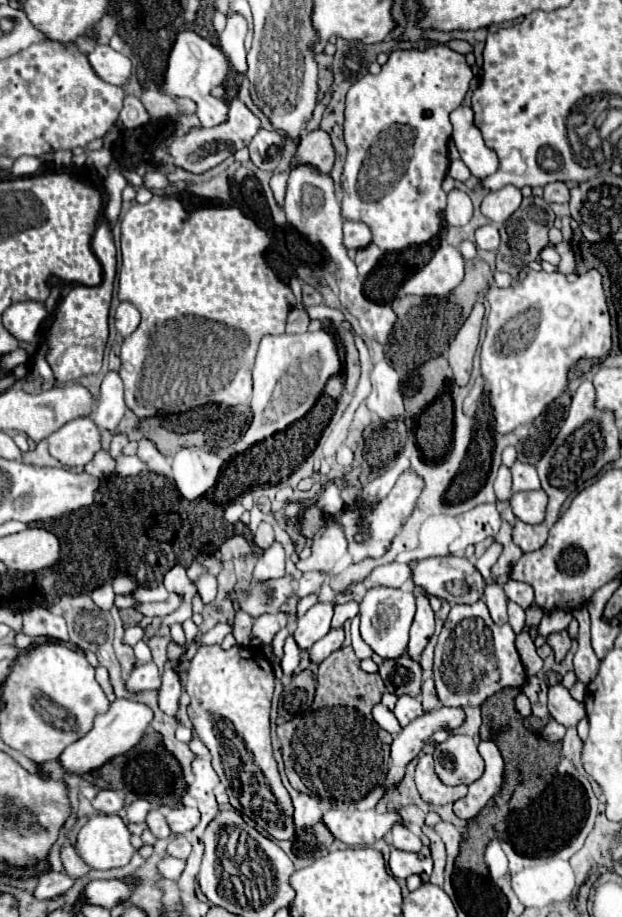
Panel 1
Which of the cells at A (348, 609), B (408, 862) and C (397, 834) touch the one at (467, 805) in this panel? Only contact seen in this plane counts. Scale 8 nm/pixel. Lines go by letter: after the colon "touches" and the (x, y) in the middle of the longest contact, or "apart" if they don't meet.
A: apart
B: apart
C: apart

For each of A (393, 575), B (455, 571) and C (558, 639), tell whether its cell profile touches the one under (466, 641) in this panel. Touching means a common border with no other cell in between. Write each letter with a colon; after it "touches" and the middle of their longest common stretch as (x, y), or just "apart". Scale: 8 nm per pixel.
A: apart
B: touches (466, 603)
C: apart

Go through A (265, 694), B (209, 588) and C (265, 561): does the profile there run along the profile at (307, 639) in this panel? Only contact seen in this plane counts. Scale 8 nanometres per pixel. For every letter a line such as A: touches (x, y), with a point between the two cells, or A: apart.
A: apart
B: apart
C: apart

